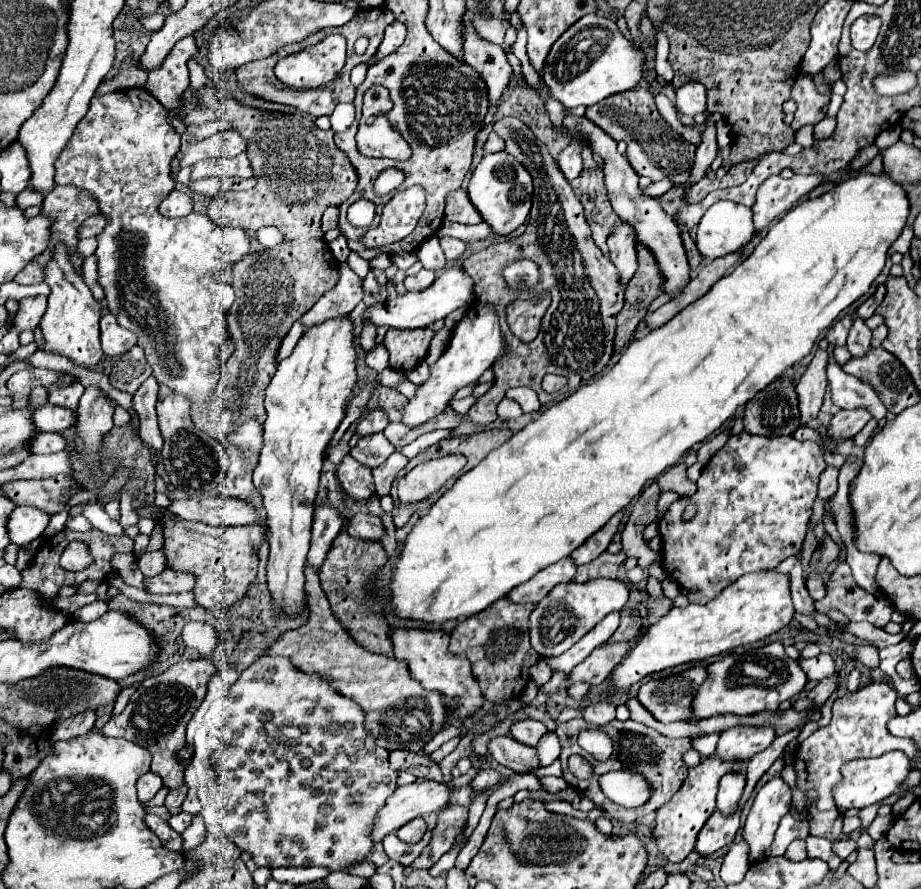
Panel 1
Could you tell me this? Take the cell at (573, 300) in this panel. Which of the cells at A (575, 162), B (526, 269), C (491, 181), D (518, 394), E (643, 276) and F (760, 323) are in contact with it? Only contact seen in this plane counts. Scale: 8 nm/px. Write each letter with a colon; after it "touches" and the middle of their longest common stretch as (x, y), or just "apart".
A: touches (562, 171)
B: touches (518, 259)
C: touches (529, 175)
D: touches (526, 386)
E: touches (616, 317)
F: touches (587, 382)

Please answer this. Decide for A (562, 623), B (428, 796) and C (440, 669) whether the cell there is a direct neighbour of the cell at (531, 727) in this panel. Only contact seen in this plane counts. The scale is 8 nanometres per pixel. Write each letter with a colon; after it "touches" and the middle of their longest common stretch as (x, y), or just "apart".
A: apart
B: apart
C: apart

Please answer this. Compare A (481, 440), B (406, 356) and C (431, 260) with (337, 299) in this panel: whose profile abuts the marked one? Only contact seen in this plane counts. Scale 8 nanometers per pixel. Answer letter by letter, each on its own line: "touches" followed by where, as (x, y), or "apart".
A: apart
B: apart
C: apart

